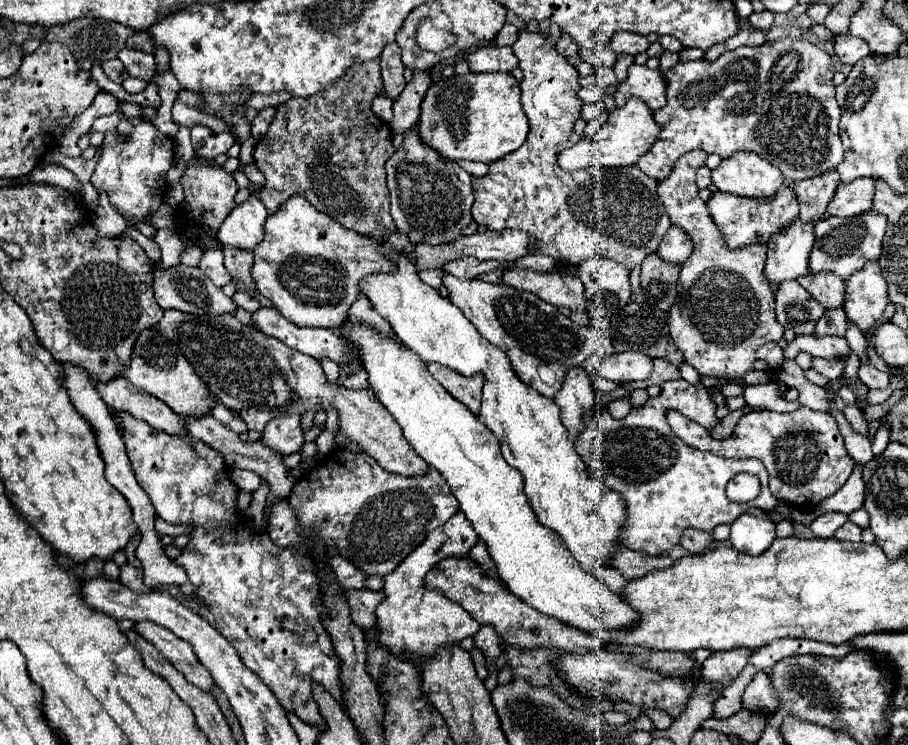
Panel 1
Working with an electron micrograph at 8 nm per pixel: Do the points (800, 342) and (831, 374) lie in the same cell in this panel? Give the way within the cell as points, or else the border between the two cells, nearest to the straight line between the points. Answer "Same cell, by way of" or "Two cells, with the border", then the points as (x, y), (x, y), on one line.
Two cells, with the border (813, 357), (817, 356), (828, 360), (838, 359), (841, 363), (845, 363)

